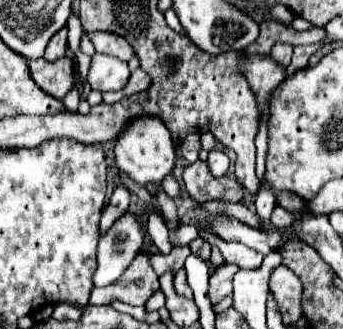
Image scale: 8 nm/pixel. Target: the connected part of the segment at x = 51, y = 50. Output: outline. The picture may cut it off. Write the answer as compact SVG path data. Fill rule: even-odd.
M61 28L61 32L57 32L49 44L47 44L47 50L45 50L45 60L57 60L57 58L63 58L67 52L67 28Z

